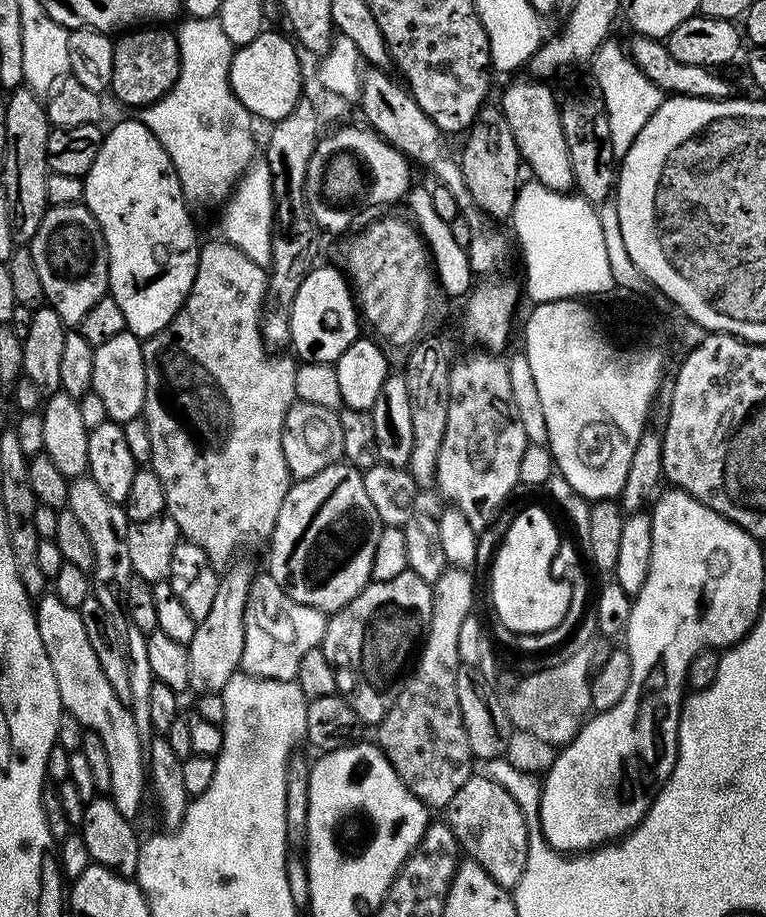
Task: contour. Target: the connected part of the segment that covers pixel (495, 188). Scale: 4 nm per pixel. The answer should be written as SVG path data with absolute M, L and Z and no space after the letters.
M485 106L463 140L464 149L458 152L458 159L462 178L466 178L466 190L470 190L476 205L493 221L505 221L514 210L517 187L522 180L520 151L514 142L514 130L510 130L510 122L506 122L499 107Z

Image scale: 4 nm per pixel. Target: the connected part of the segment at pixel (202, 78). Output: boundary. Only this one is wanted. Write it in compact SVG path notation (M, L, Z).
M193 16L178 28L180 69L172 89L139 113L144 123L170 154L189 205L212 208L223 205L239 179L253 163L256 140L252 137L254 117L242 106L230 86L234 45L222 31L216 16Z

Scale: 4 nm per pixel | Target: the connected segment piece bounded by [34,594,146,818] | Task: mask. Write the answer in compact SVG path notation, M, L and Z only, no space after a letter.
M55 594L39 597L34 607L38 634L42 638L42 646L46 646L46 658L50 658L50 666L54 669L54 682L58 682L58 694L63 711L74 714L74 718L78 718L83 728L102 738L102 746L106 746L106 755L110 757L110 799L124 816L136 818L144 796L146 800L146 744L138 726L134 726L131 707L123 704L118 694L114 694L110 682L106 682L106 674L102 674L102 665L90 647L90 637L86 634L86 626L82 626L79 611L66 606L66 602L62 602L62 598L58 598Z

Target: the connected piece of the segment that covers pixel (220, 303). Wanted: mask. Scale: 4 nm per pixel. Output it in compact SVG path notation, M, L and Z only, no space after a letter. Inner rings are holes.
M215 238L201 243L198 254L198 270L194 274L194 286L190 286L190 294L186 302L178 310L178 314L158 334L147 337L143 341L144 361L146 362L146 402L142 413L150 430L150 446L152 447L152 462L150 467L162 478L162 486L166 490L168 503L166 514L174 518L181 537L206 550L210 562L218 570L227 569L234 560L232 551L243 542L247 536L271 537L278 510L282 510L282 502L290 487L290 477L286 458L282 458L282 422L286 422L286 410L297 400L295 392L295 374L297 361L288 354L270 354L260 333L260 314L264 306L264 297L268 294L268 272L256 264L242 250L223 238Z

